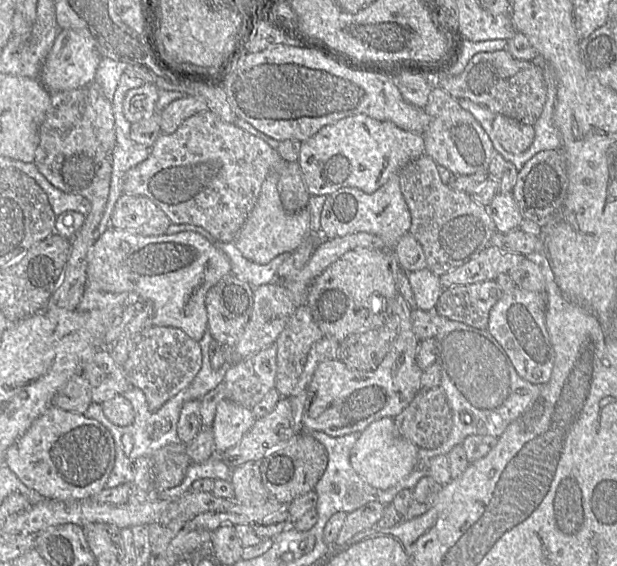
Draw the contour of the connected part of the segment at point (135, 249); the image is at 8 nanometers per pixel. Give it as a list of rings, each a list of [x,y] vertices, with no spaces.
[[[110,227],[88,251],[86,284],[92,290],[137,294],[153,306],[152,326],[179,328],[199,342],[208,329],[206,295],[229,274],[228,257],[199,233],[145,236]]]

